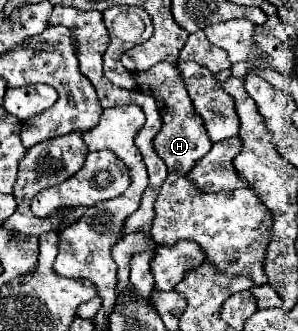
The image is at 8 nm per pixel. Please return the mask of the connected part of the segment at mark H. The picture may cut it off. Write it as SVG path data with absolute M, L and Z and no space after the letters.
M158 63L146 71L138 71L134 73L134 79L136 79L138 89L148 87L148 93L156 99L160 115L162 115L160 133L154 137L154 151L166 163L170 173L174 171L178 175L186 175L190 167L194 167L194 163L202 155L206 155L206 151L210 151L212 141L208 139L206 129L202 127L202 119L198 119L190 103L190 97L186 95L186 89L182 87L182 79L174 75L174 65L170 63Z

